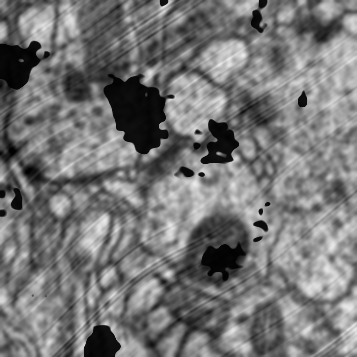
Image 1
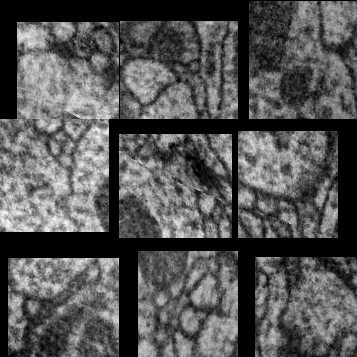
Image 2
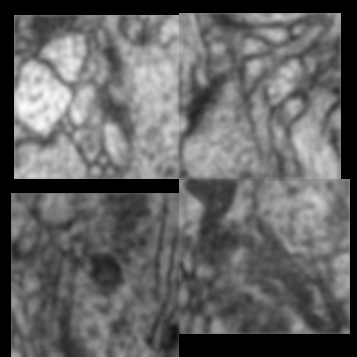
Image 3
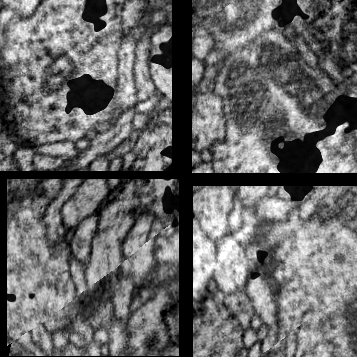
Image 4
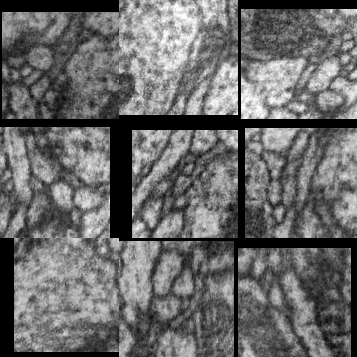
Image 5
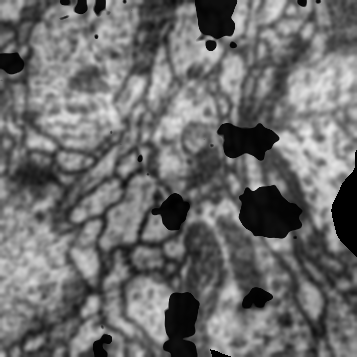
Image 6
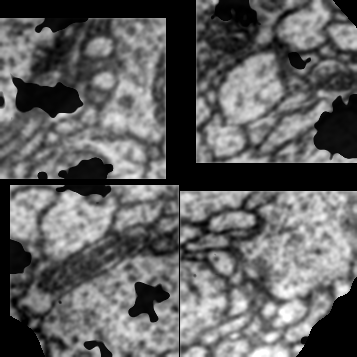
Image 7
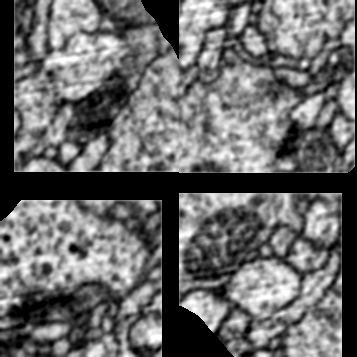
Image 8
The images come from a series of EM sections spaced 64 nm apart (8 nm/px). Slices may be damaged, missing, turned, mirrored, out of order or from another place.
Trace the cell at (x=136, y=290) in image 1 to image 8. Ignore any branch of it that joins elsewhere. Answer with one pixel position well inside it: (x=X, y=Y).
(x=321, y=228)

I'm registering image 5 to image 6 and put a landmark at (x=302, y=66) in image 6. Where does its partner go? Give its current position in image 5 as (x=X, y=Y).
(x=352, y=133)

